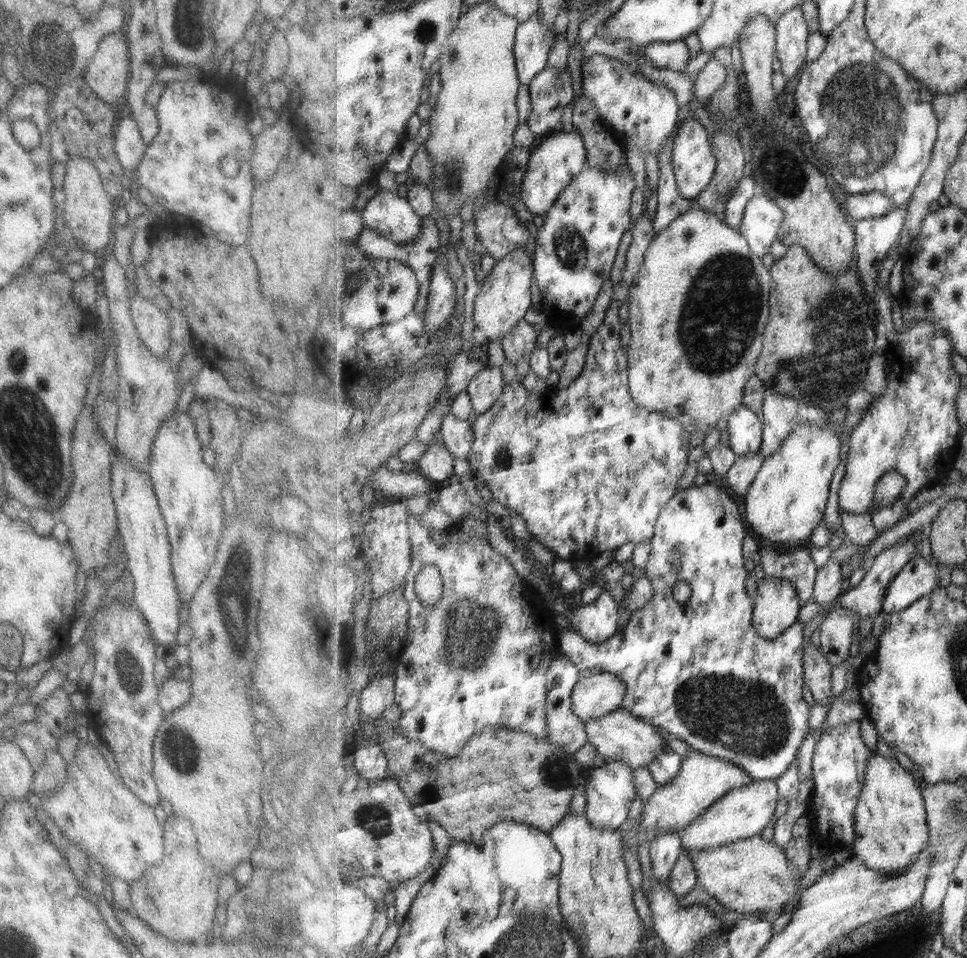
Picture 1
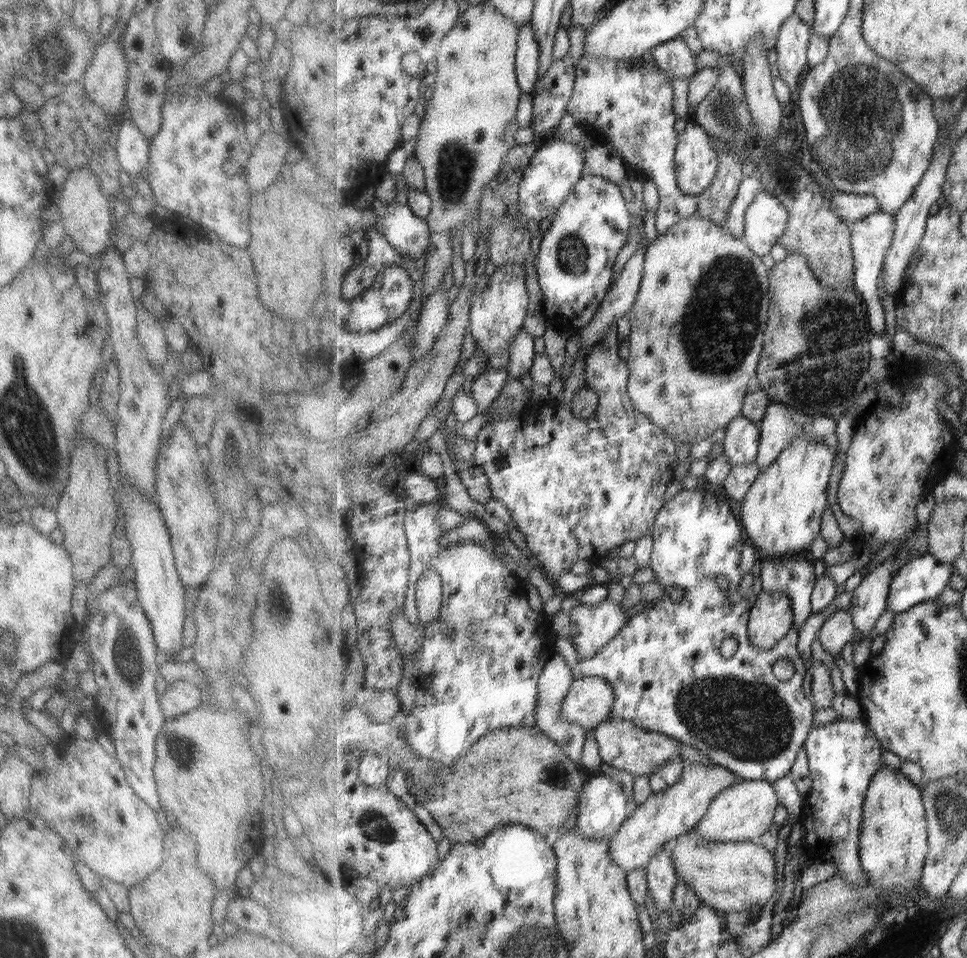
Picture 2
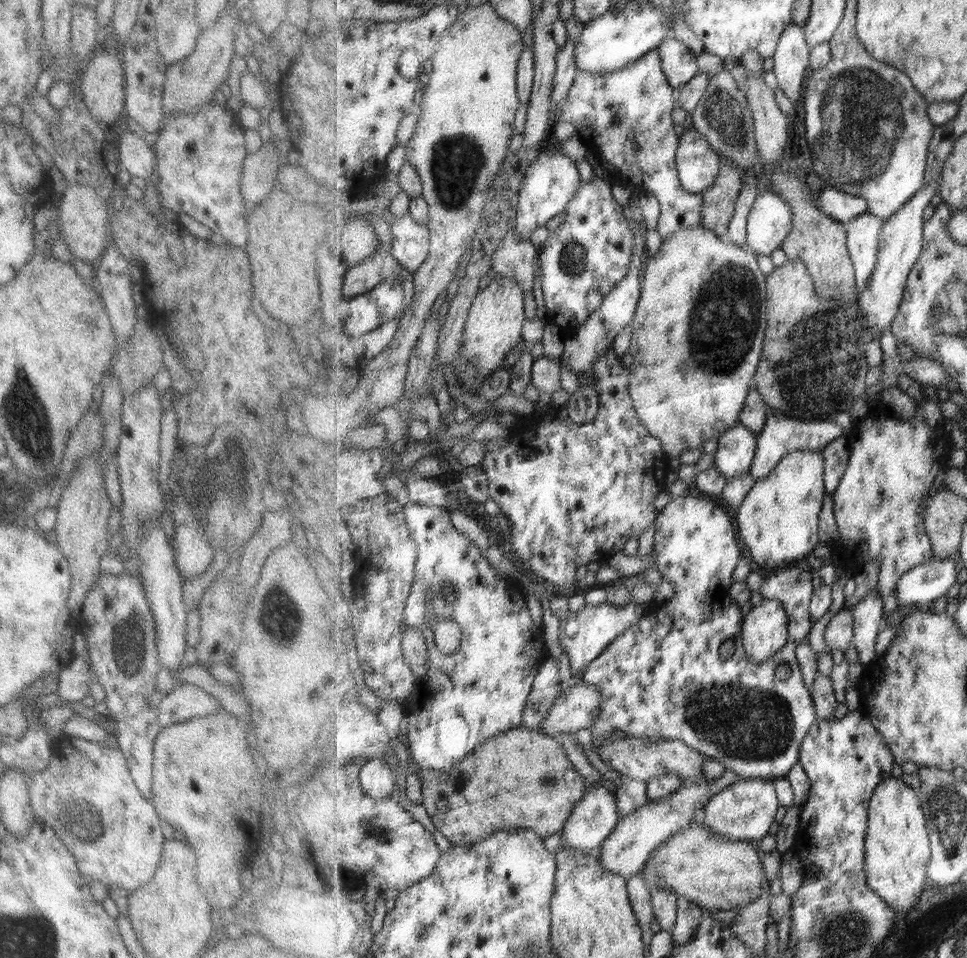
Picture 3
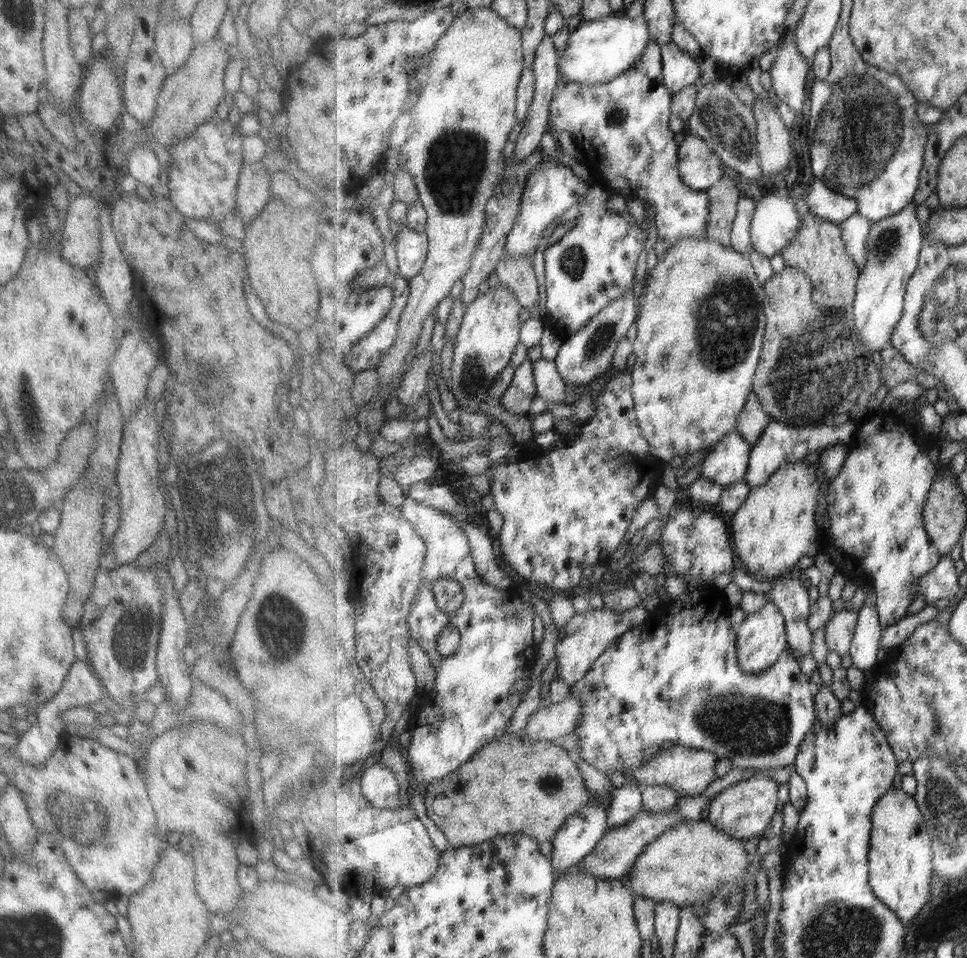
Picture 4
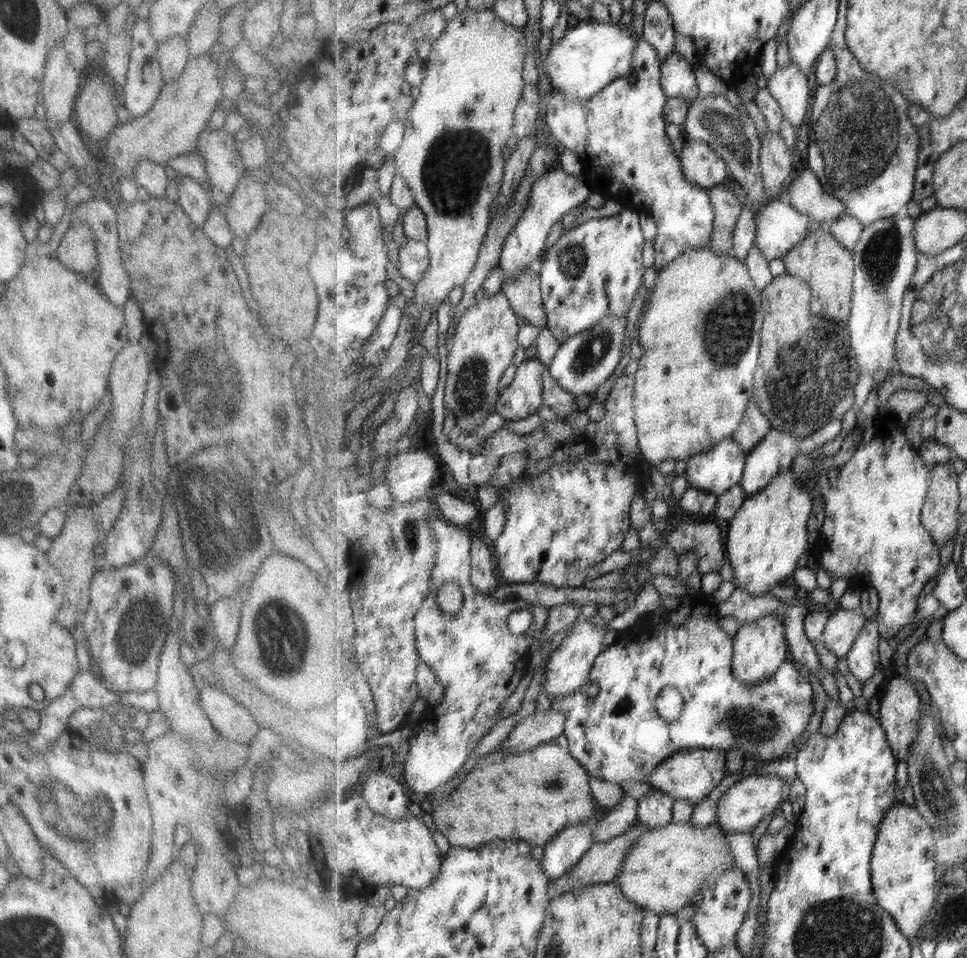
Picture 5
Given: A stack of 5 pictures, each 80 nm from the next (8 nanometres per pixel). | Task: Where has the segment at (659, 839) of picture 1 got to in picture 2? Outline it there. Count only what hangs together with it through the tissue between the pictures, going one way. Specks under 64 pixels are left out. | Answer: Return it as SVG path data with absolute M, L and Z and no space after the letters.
M673 839L662 846L660 852L652 858L647 868L648 890L654 905L659 910L669 910L672 915L676 913L673 895L675 895L675 887L678 884L672 852L677 843L678 839Z

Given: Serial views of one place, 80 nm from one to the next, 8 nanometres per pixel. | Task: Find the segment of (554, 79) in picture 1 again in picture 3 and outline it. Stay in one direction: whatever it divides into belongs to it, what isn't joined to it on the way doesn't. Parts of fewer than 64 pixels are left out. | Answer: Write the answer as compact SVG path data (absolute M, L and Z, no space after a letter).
M567 35L565 44L560 47L557 55L557 73L555 73L555 84L553 89L552 109L550 110L550 119L552 124L556 120L556 108L566 100L577 74L579 67L575 61L576 42Z

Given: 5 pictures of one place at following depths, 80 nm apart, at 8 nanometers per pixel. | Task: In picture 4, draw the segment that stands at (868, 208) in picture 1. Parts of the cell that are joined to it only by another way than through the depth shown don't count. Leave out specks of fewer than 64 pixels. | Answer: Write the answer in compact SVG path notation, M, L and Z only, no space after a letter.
M815 174L804 194L802 207L805 206L815 217L839 225L859 212L859 205L854 198L837 194L823 182L820 175Z

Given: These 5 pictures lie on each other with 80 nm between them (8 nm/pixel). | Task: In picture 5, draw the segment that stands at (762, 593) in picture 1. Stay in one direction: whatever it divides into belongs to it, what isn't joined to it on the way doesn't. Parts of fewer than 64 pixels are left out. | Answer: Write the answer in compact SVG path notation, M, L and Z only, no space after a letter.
M764 616L757 622L740 626L733 636L735 647L732 670L736 678L748 684L761 684L766 678L771 678L784 662L788 660L790 650L785 633L785 624L778 616Z

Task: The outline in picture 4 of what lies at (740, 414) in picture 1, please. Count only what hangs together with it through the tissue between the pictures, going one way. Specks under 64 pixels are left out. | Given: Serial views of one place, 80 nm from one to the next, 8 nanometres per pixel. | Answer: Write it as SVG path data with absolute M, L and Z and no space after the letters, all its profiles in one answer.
M733 431L708 451L700 465L700 477L711 479L715 485L723 488L743 481L753 447L739 431Z

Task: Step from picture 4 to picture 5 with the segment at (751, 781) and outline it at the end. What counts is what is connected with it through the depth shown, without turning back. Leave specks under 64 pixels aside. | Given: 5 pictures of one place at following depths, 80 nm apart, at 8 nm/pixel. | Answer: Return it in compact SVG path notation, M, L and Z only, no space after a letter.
M755 773L744 776L733 785L723 796L718 806L718 824L723 830L733 832L753 832L768 814L777 812L777 806L782 806L785 781L773 773Z

